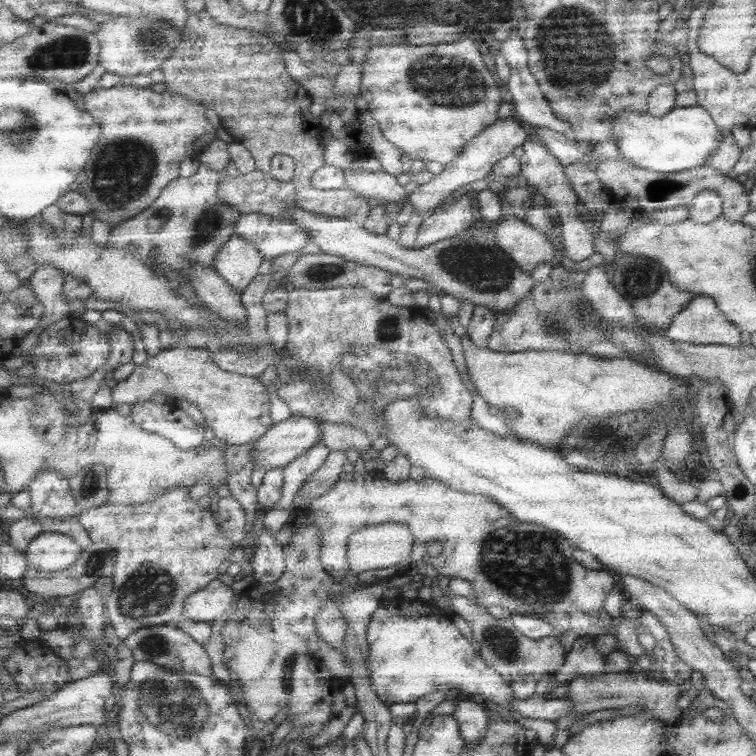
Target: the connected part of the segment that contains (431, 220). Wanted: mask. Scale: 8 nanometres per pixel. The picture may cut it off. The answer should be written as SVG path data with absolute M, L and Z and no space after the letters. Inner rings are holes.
M464 194L450 205L442 206L442 210L438 208L424 218L413 248L419 249L442 240L451 240L474 224L476 220L472 214L472 202Z

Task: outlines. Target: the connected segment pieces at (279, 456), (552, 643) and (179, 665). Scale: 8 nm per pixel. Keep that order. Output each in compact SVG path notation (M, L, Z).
M301 415L293 416L291 419L285 420L284 422L276 423L268 431L268 434L257 442L256 446L254 446L254 451L252 451L253 459L257 466L264 465L268 470L285 469L301 456L308 454L314 447L322 444L322 432L321 421L318 419L311 419Z
M451 592L446 596L448 596L449 604L455 614L462 616L472 629L474 640L480 644L479 656L489 668L498 672L509 684L514 683L514 680L527 677L532 677L534 681L538 682L542 678L558 672L564 665L567 653L562 648L559 639L550 636L538 641L531 640L514 628L509 616L496 620L488 613L486 608L472 603L467 597L454 595Z
M175 623L138 630L137 633L132 634L124 642L132 650L137 662L154 662L154 664L168 670L188 674L202 674L206 677L214 676L212 658L210 658L206 648L200 642L194 640L190 634L182 631L182 628Z

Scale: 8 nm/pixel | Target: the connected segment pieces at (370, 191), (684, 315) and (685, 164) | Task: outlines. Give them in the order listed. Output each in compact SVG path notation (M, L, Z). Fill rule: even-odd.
M348 170L348 186L364 198L376 199L376 201L386 203L406 204L410 197L410 192L406 186L398 184L398 178L392 174L383 172L367 172L359 170Z
M696 295L686 309L673 317L673 322L661 331L674 342L695 345L742 346L737 326L726 320L716 302Z
M698 105L674 107L660 118L647 112L640 114L624 107L622 113L614 117L610 128L622 159L636 168L662 174L683 172L704 166L710 154L718 149L724 137L711 114Z

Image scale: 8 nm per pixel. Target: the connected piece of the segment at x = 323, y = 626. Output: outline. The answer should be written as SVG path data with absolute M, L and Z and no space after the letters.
M337 601L327 604L317 614L317 623L320 638L334 649L345 652L349 622L344 618L340 604Z

